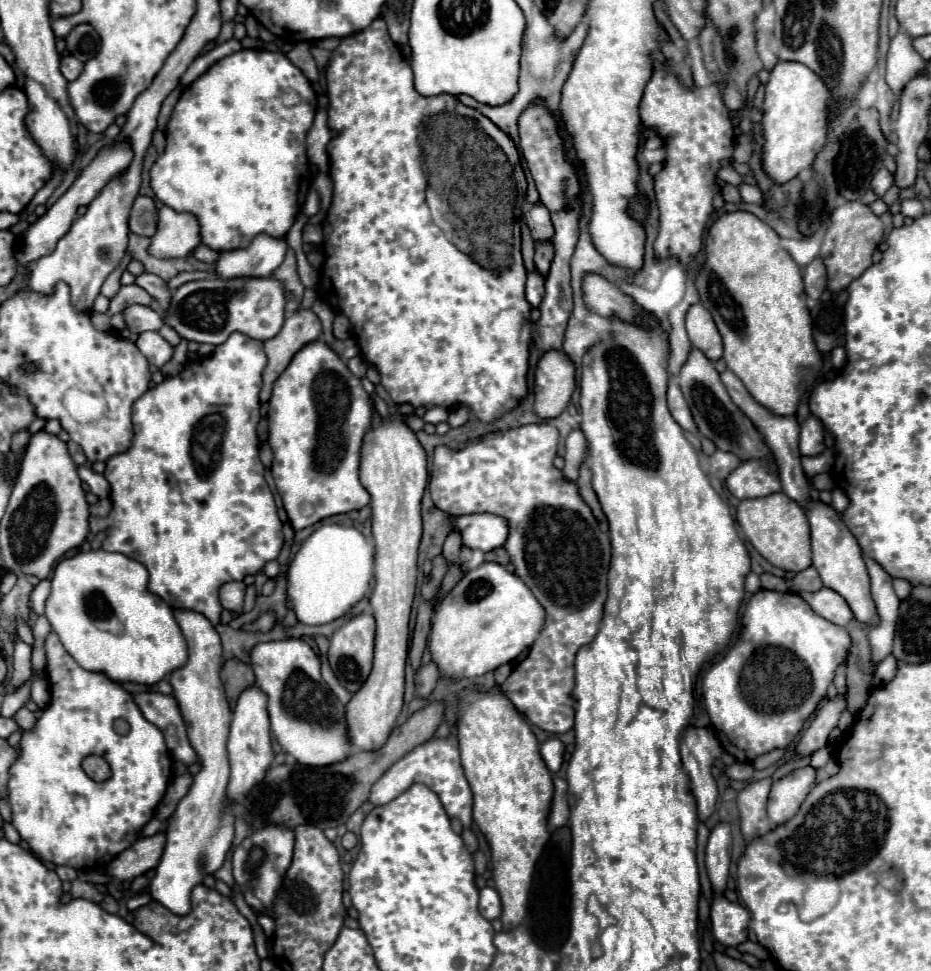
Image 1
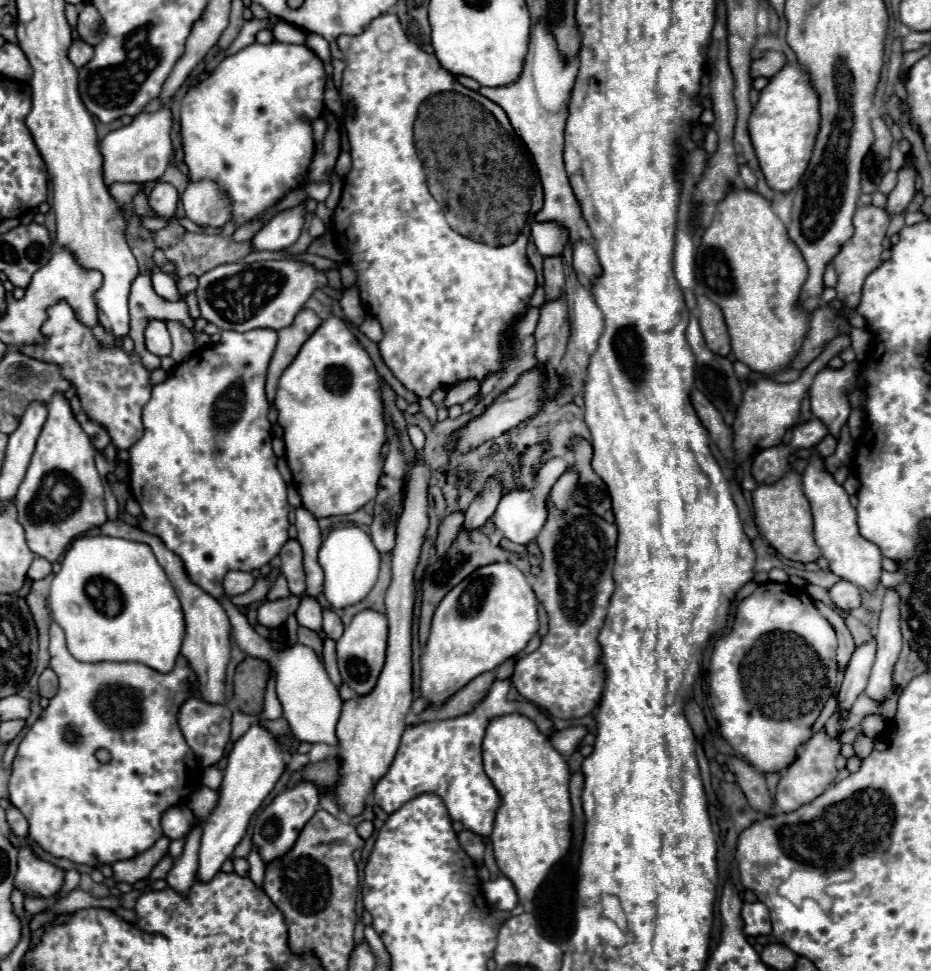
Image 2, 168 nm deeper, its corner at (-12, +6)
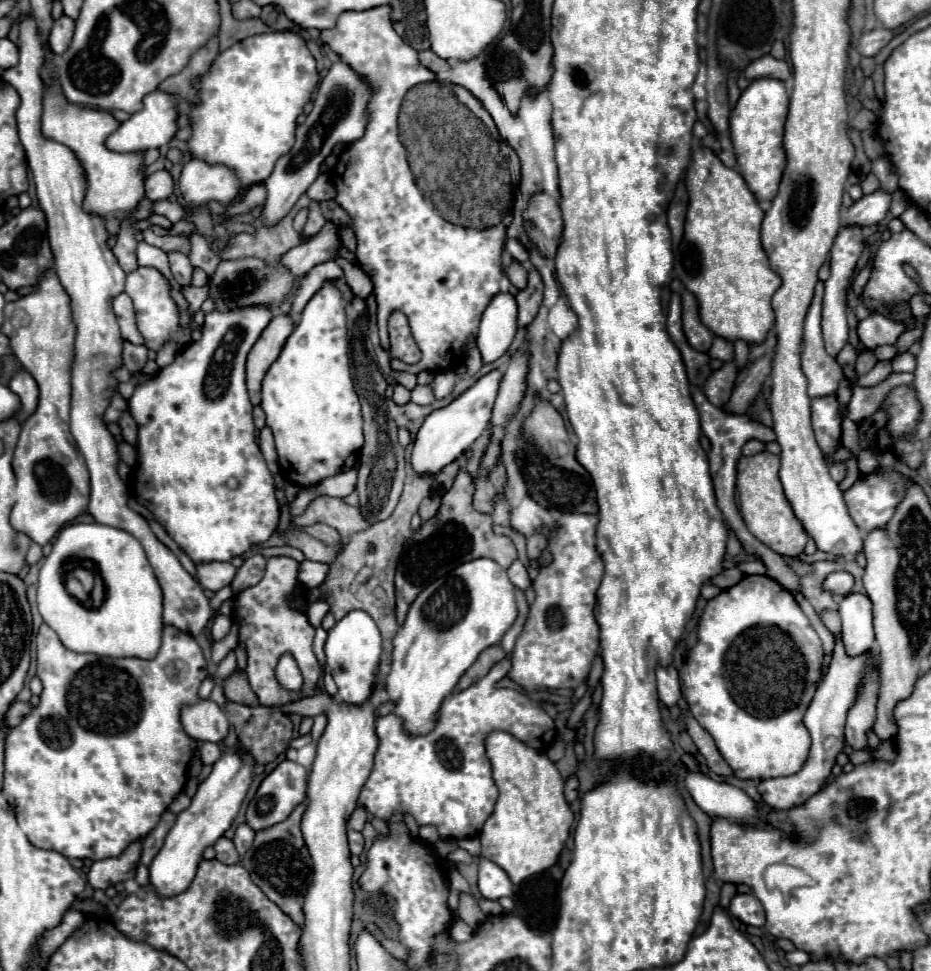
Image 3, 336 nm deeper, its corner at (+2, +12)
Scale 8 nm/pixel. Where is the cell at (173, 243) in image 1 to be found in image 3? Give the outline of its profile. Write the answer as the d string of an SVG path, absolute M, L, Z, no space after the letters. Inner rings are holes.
M192 158L180 176L180 192L194 208L206 206L212 200L228 204L238 198L240 190L236 172L224 164L208 164Z

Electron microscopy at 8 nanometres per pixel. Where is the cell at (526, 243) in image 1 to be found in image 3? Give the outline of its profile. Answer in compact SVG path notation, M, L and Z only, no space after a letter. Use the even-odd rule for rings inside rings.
M510 262L510 266L506 266L506 276L518 290L526 288L526 270L518 262Z

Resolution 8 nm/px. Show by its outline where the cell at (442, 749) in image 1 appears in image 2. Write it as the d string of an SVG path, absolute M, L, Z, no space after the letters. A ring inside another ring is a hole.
M496 680L492 684L488 696L484 698L484 702L480 702L470 714L450 718L450 720L408 726L402 736L394 762L390 764L388 772L378 780L378 784L374 788L376 804L390 814L390 812L398 810L404 802L412 800L414 796L418 796L422 792L434 792L440 798L444 798L444 804L446 804L452 820L462 822L464 828L468 828L480 836L490 836L500 798L482 768L480 746L482 746L486 724L496 716L518 712L518 714L524 714L530 720L534 720L542 732L552 730L550 720L538 708L534 708L530 702L508 702L506 700L508 688L510 688L510 680Z

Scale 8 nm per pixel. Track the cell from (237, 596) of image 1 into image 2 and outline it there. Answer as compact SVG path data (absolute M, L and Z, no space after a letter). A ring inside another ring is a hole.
M228 572L224 576L224 590L230 598L248 592L252 586L254 586L254 576L250 572Z

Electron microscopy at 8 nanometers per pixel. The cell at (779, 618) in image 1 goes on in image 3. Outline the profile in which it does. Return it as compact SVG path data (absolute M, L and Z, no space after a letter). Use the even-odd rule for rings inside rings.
M744 576L738 584L734 584L728 590L722 590L718 596L708 600L708 604L702 612L700 624L698 624L698 640L686 656L686 664L682 664L680 678L682 678L682 686L686 682L686 702L694 714L694 718L698 722L702 718L702 728L706 728L710 732L722 758L728 762L728 766L732 768L736 778L740 778L740 780L766 780L766 778L790 776L790 774L796 774L804 766L804 762L808 758L808 750L810 750L810 732L802 724L802 716L804 716L804 712L814 696L814 688L822 676L822 658L824 658L822 642L820 642L816 630L812 628L810 620L800 610L794 596L788 594L788 590L784 586L780 586L776 580L772 580L770 576Z

